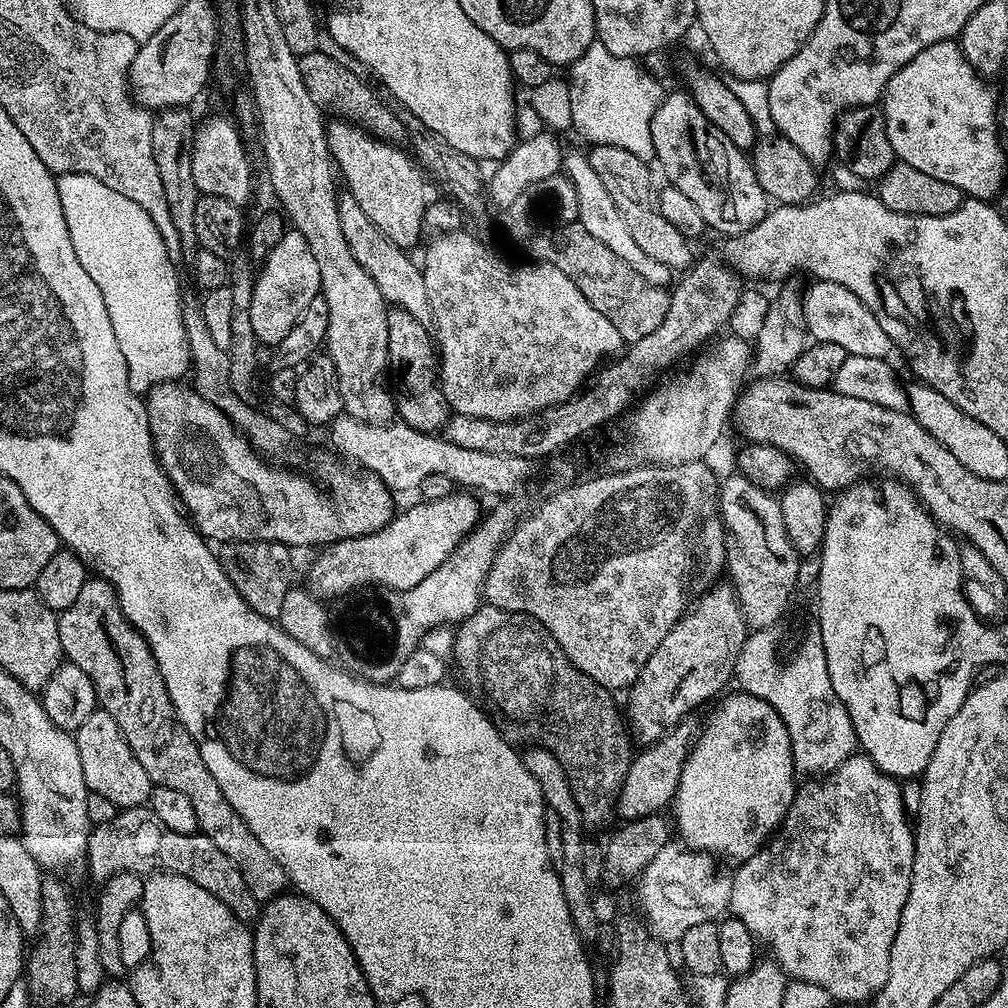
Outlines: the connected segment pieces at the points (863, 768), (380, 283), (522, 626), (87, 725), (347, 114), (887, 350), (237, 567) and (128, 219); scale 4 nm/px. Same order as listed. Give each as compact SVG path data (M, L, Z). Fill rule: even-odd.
M854 754L842 766L815 782L804 782L796 789L796 797L775 833L774 839L767 846L755 852L750 859L743 861L740 868L732 876L732 889L728 903L731 915L737 916L755 936L761 945L769 948L771 959L779 964L782 971L791 979L802 982L814 982L814 986L822 986L822 990L830 990L833 1001L868 1000L871 1001L877 992L886 986L886 978L890 974L890 946L894 946L894 938L898 934L898 922L902 918L902 906L906 906L906 898L910 894L910 874L914 866L914 846L916 833L910 823L910 817L903 806L901 785L891 776L887 776L871 760L869 756Z
M341 195L338 203L340 205L338 218L342 222L342 234L346 234L350 254L354 254L354 258L358 258L358 266L362 266L362 270L366 270L366 274L370 274L370 278L374 278L374 286L378 286L378 290L389 305L399 306L409 311L410 314L414 314L414 318L418 318L418 322L422 322L422 326L431 329L434 324L432 307L430 306L430 294L426 294L423 267L417 261L415 264L408 257L411 255L405 249L390 242L390 238L386 238L386 234L382 234L382 230L378 230L378 226L374 226L374 222L370 222L370 218L364 213L362 206L358 206L358 202L354 202L352 196Z
M487 602L480 605L473 616L457 625L452 656L460 669L471 672L472 679L480 676L480 684L489 702L504 719L503 727L508 727L521 740L521 745L548 749L562 764L585 825L589 829L600 828L614 820L618 794L622 790L622 782L626 782L634 752L628 749L630 734L621 709L619 712L612 701L613 693L573 668L556 641L535 620Z
M103 710L90 714L74 735L78 754L82 758L82 778L86 778L86 786L93 797L101 796L116 810L138 808L151 801L153 782L146 770L142 770L142 762L134 758L134 750L130 750L122 730L118 730L118 722L114 722L110 714Z
M320 51L311 52L298 59L298 74L302 74L302 83L305 84L310 98L320 107L320 111L331 114L336 118L343 118L372 133L377 140L400 142L405 139L404 127L396 116L395 111L387 108L385 97L379 96L367 79L350 74L346 66L341 66L330 58L330 54L322 54Z
M816 280L813 288L803 293L804 326L813 341L821 344L833 344L846 350L849 356L862 358L878 358L883 360L891 357L894 345L886 330L882 330L882 322L874 318L870 309L859 300L846 286L838 286L838 282Z
M230 541L219 549L220 563L223 564L230 582L244 596L244 601L258 614L268 620L276 620L282 610L282 598L294 586L292 580L293 549L278 541Z
M65 172L57 179L56 189L62 202L62 214L66 214L70 242L74 242L74 254L78 254L82 270L94 278L94 286L102 290L102 298L110 314L110 326L114 326L114 338L118 338L122 358L126 358L132 391L146 394L155 384L183 381L184 375L187 372L189 375L192 368L192 355L182 322L184 305L180 296L180 280L176 277L177 265L166 250L162 234L158 234L158 226L154 226L150 214L146 214L138 202L130 202L130 198L118 194L118 190L110 190L110 186L93 176Z

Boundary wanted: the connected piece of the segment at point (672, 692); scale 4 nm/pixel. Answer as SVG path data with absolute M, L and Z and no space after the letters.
M723 583L717 588L710 589L693 610L691 607L691 610L685 611L680 621L670 630L670 634L662 638L662 646L658 646L658 650L650 654L650 662L646 662L642 674L633 682L631 688L627 689L626 720L630 725L631 735L635 739L637 736L642 742L641 745L654 744L663 736L667 736L672 729L685 723L688 717L684 716L690 715L695 708L702 707L707 700L715 701L725 691L723 688L728 683L730 685L733 683L738 654L742 654L742 648L748 641L750 629L744 620L735 588L731 583Z

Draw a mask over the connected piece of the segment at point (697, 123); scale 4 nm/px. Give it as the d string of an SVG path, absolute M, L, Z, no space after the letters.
M687 91L665 95L652 119L652 137L656 160L672 179L671 187L682 190L698 206L698 214L711 231L725 232L728 238L737 236L750 230L769 211L770 201L752 169L751 159L702 114Z

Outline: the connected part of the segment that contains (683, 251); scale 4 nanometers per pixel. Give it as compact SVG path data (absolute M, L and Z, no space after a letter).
M594 144L587 149L586 155L594 174L602 178L606 190L613 200L614 206L622 213L634 243L640 247L654 262L662 262L662 266L672 269L673 273L680 274L692 267L694 255L689 237L679 232L674 225L662 218L658 204L658 196L652 192L652 172L645 161L634 158L630 150L622 150L622 146L606 146Z

